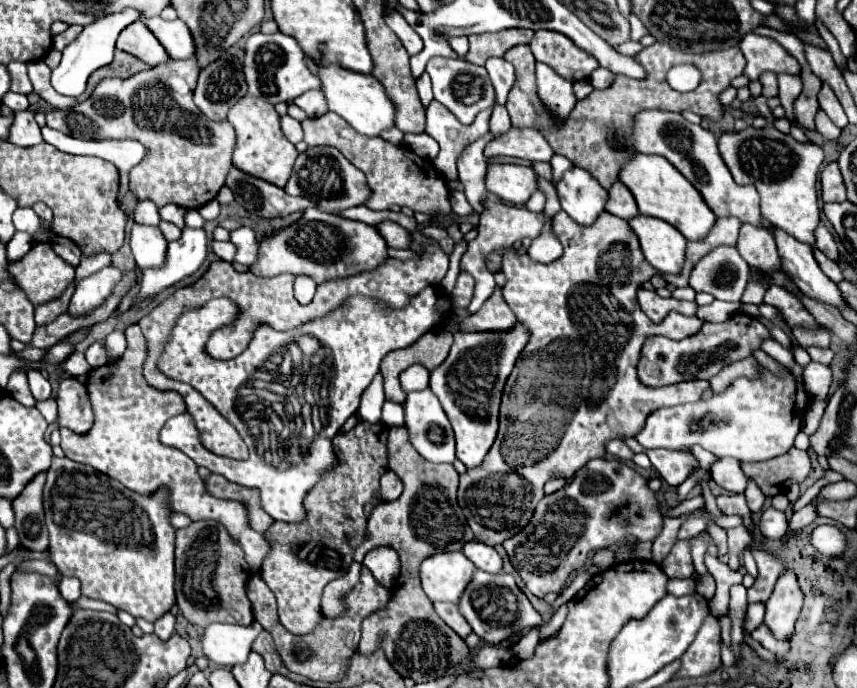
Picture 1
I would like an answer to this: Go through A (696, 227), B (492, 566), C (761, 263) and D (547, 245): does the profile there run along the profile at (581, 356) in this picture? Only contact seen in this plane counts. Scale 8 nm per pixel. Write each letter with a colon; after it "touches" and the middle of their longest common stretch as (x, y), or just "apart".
A: touches (707, 233)
B: touches (484, 543)
C: touches (738, 234)
D: touches (558, 241)

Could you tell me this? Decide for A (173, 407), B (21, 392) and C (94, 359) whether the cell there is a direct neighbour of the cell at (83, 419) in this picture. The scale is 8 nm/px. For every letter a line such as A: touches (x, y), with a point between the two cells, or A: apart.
A: touches (92, 413)
B: apart
C: apart

